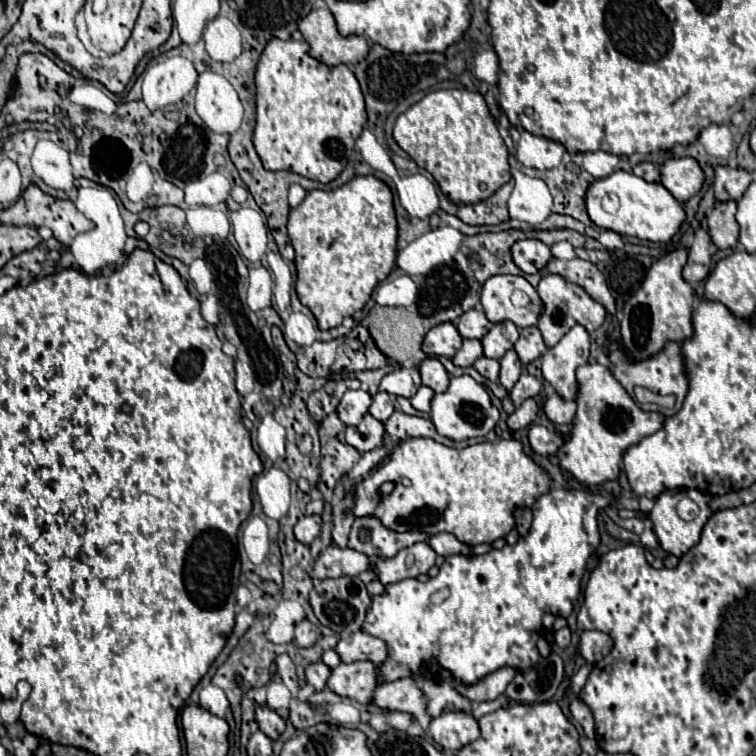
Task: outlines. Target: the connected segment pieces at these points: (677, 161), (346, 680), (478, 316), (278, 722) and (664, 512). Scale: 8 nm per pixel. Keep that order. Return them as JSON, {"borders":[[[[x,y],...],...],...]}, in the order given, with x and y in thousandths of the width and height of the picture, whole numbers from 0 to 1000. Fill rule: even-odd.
{"borders":[[[[886,209],[886,212],[878,214],[878,220],[876,220],[876,246],[884,249],[897,267],[913,265],[929,249],[929,243],[931,243],[931,228],[918,209]]],[[[450,876],[434,897],[434,910],[447,921],[458,921],[476,931],[489,931],[495,913],[503,907],[497,886],[500,884],[495,876]]],[[[627,407],[627,410],[614,413],[606,421],[603,434],[611,442],[611,447],[632,447],[635,450],[651,434],[651,426],[643,421],[643,415],[638,410]]],[[[344,934],[344,937],[339,939],[339,955],[341,955],[344,966],[347,966],[354,976],[360,976],[360,979],[365,979],[365,976],[376,968],[376,963],[378,963],[378,952],[370,950],[370,947],[368,947],[362,939],[357,939],[354,934]]],[[[881,648],[868,659],[865,672],[860,677],[860,688],[862,688],[864,701],[873,714],[873,722],[884,733],[892,733],[899,738],[923,717],[926,704],[939,680],[942,680],[942,675],[929,651],[923,651],[923,648]],[[905,656],[913,656],[926,672],[923,683],[915,690],[905,690],[894,680],[894,667]]]]}

